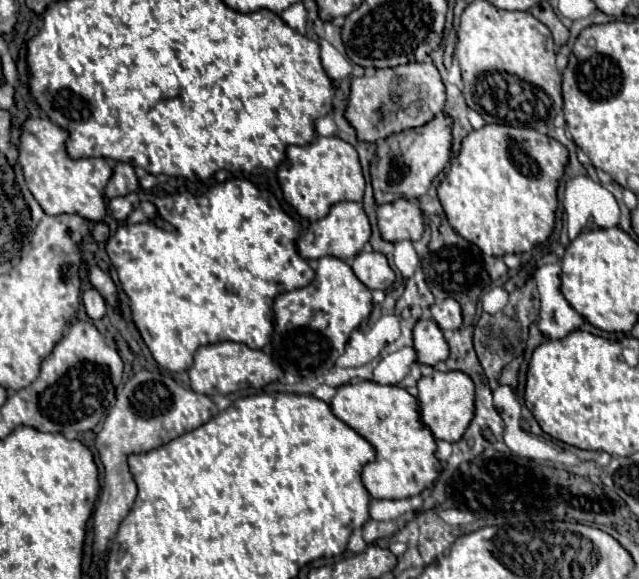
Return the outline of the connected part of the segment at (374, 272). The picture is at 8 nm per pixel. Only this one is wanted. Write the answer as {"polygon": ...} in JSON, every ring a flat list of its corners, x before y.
{"polygon":[[362,251,354,257,350,267,368,289,388,289,394,283,394,271,382,253]]}

